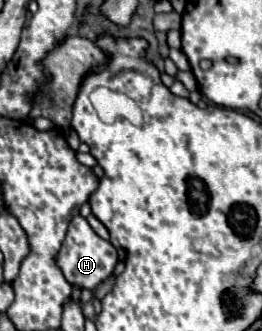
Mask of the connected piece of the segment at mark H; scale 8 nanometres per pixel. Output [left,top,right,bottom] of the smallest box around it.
[56,215,118,291]

